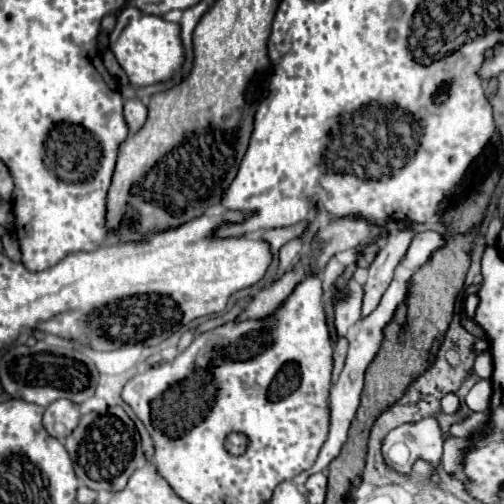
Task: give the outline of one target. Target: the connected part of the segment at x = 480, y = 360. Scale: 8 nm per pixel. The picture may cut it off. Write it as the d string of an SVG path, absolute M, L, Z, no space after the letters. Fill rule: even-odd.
M480 353L474 361L474 373L480 377L480 379L490 379L492 375L492 357L490 353Z

